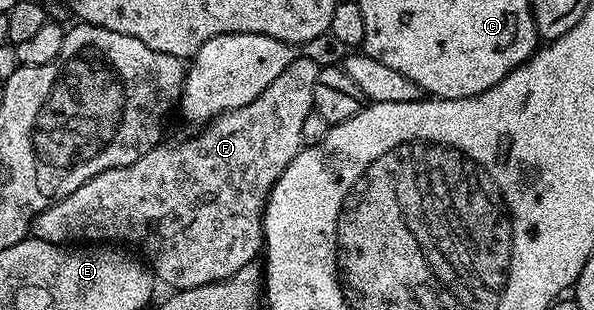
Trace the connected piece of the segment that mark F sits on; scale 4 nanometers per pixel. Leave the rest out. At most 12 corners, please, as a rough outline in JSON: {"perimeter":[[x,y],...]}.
{"perimeter":[[320,68],[106,169],[31,238],[131,245],[163,286],[261,254]]}

